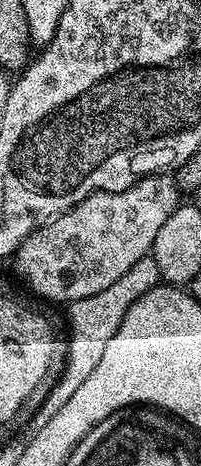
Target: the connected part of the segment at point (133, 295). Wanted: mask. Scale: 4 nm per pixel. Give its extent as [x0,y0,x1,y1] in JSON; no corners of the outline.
[28,255,159,433]

